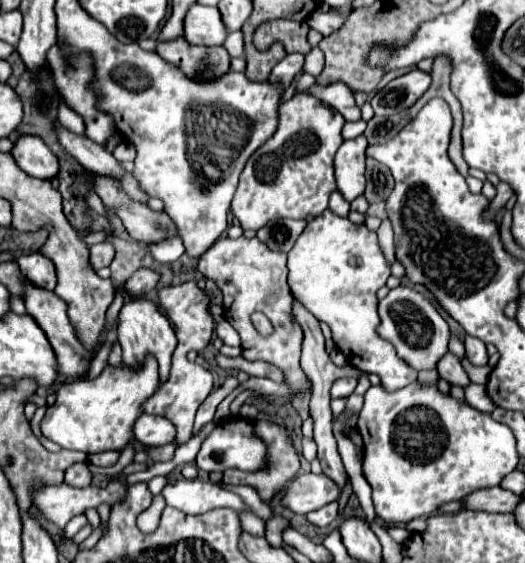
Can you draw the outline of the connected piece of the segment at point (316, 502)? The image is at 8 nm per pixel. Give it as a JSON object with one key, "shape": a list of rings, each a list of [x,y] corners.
{"shape":[[[300,474],[288,482],[280,504],[296,514],[308,514],[338,500],[338,486],[322,474]]]}

